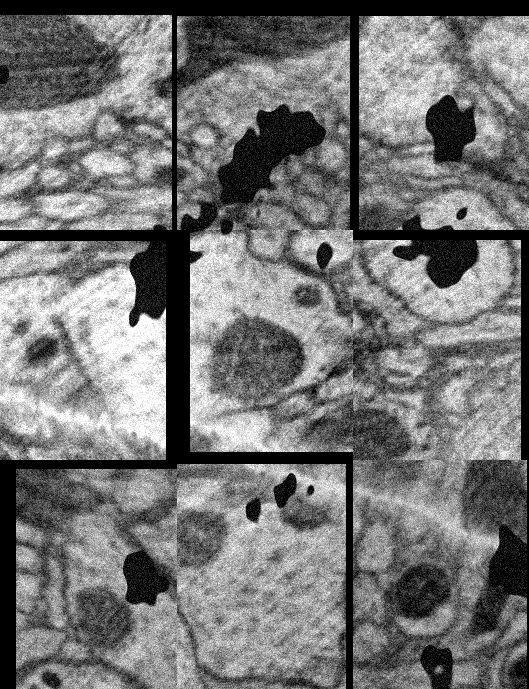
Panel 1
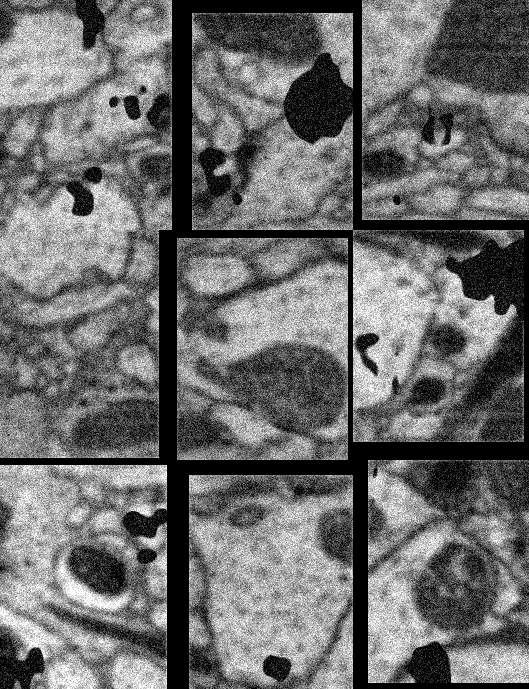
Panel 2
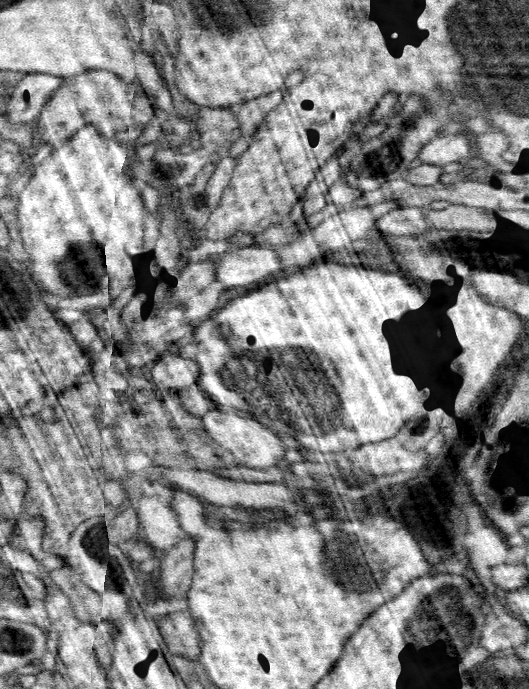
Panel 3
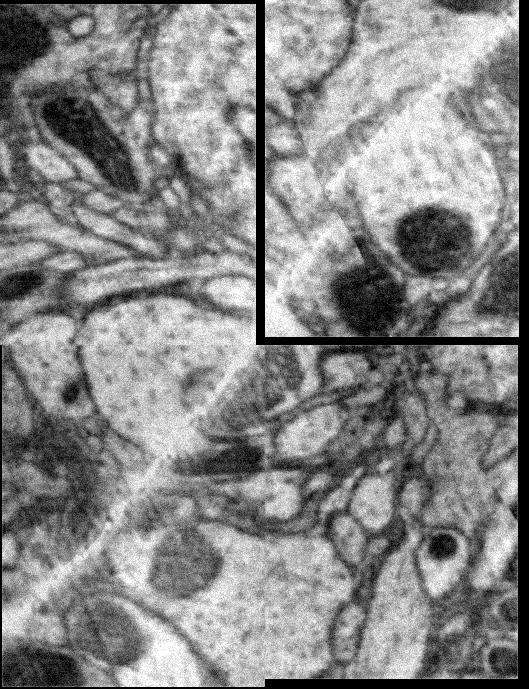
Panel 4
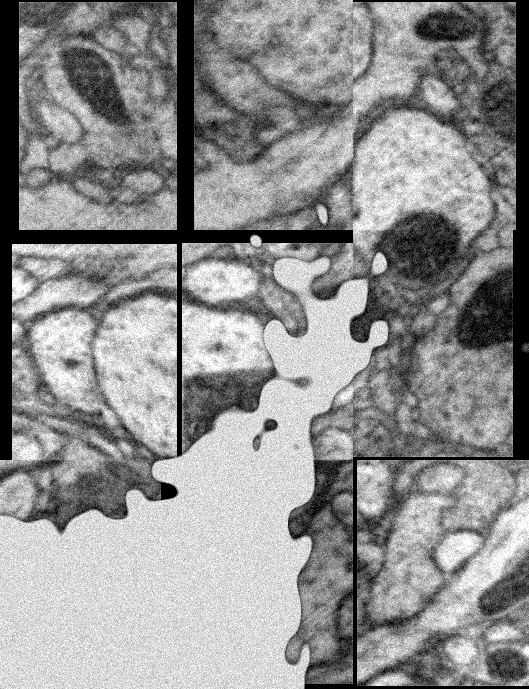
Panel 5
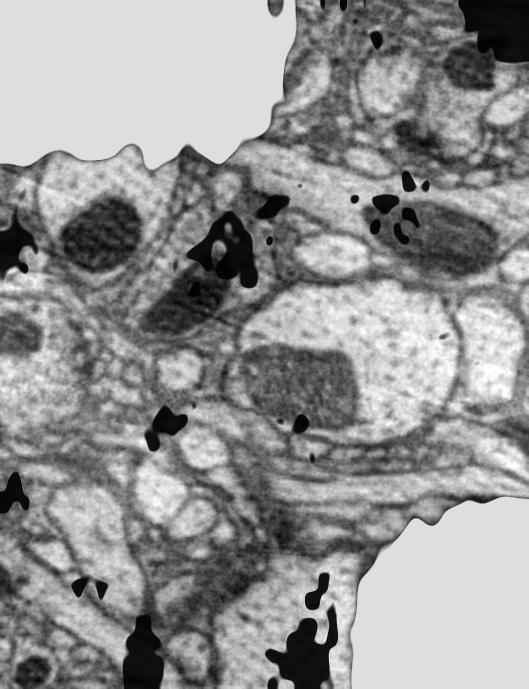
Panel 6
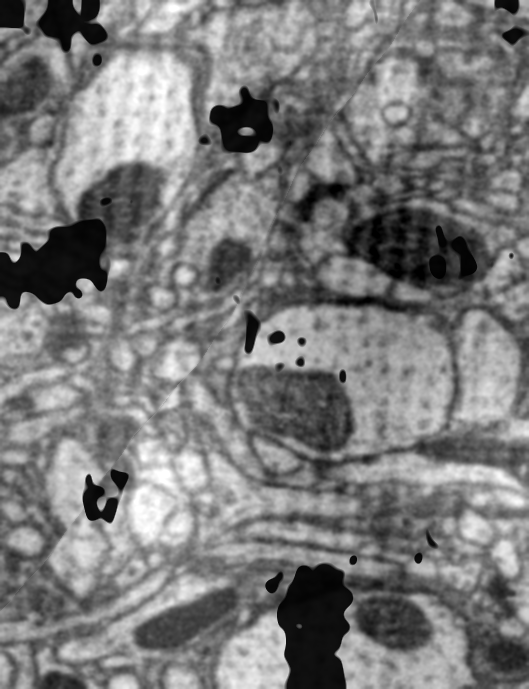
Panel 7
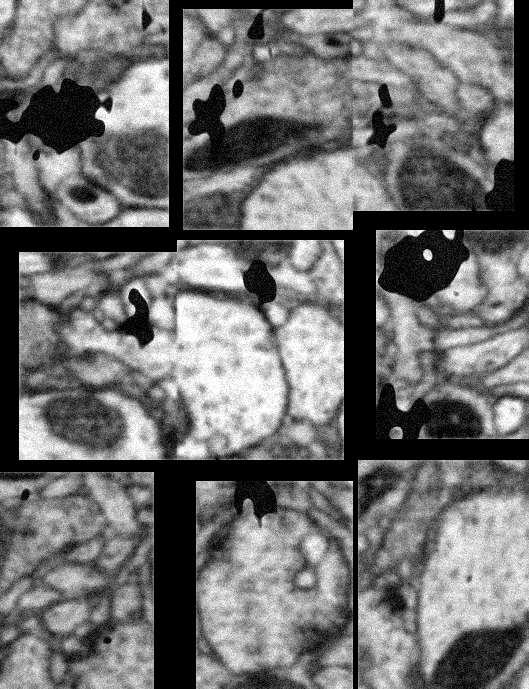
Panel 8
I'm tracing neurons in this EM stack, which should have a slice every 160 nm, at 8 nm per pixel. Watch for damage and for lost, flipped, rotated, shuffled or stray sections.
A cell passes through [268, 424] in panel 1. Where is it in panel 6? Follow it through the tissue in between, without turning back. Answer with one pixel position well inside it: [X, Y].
[201, 448]

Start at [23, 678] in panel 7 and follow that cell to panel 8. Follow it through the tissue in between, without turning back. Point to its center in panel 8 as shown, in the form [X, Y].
[411, 338]

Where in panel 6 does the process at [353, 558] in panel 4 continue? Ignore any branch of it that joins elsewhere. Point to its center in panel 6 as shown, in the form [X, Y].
[197, 517]

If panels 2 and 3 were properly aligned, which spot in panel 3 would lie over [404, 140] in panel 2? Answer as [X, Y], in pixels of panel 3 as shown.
[387, 150]

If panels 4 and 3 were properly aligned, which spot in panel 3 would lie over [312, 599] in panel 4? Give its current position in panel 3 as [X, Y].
[223, 613]

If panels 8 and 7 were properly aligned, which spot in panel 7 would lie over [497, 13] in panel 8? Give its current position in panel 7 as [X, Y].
[159, 256]

